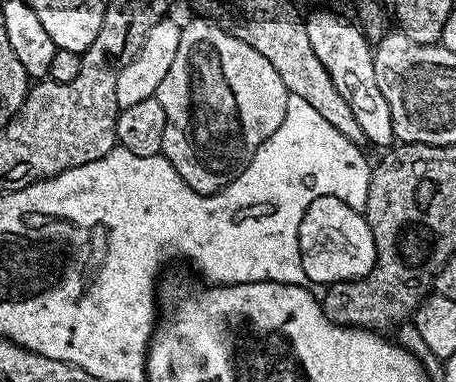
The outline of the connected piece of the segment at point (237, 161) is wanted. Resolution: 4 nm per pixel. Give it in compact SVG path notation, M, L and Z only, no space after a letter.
M192 18L192 23L182 24L181 45L177 45L177 57L169 65L169 73L155 91L154 98L161 101L165 109L165 137L161 154L173 165L185 185L202 195L211 195L233 182L257 149L273 133L277 125L285 121L287 96L285 81L277 77L277 69L257 53L257 49L237 41L225 28L210 19Z

